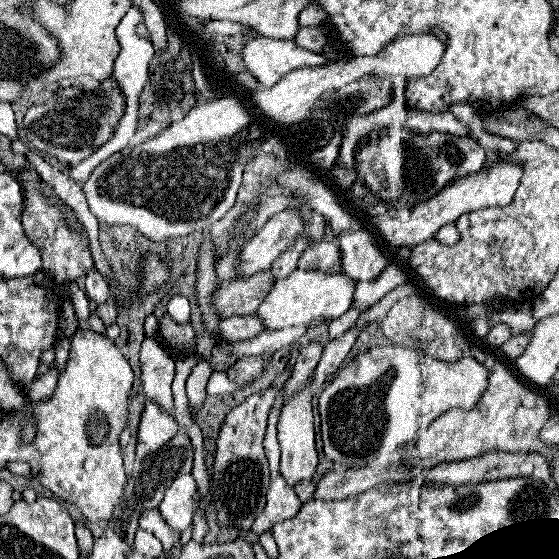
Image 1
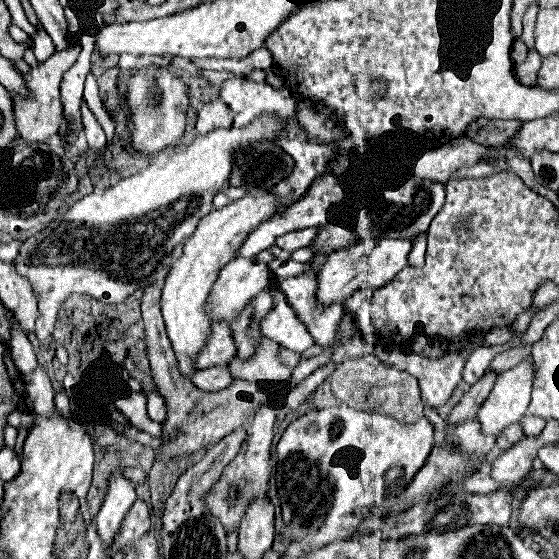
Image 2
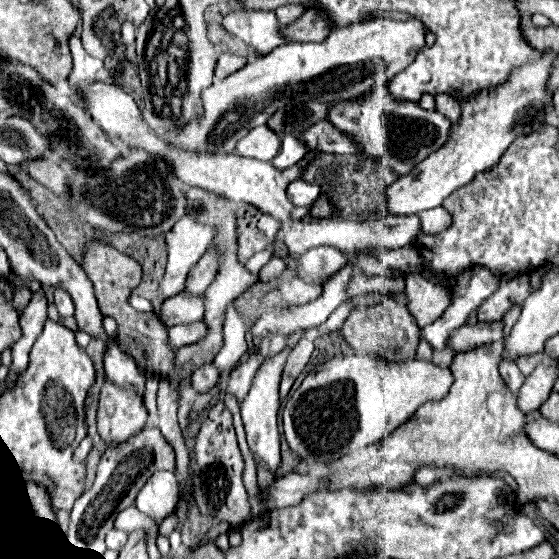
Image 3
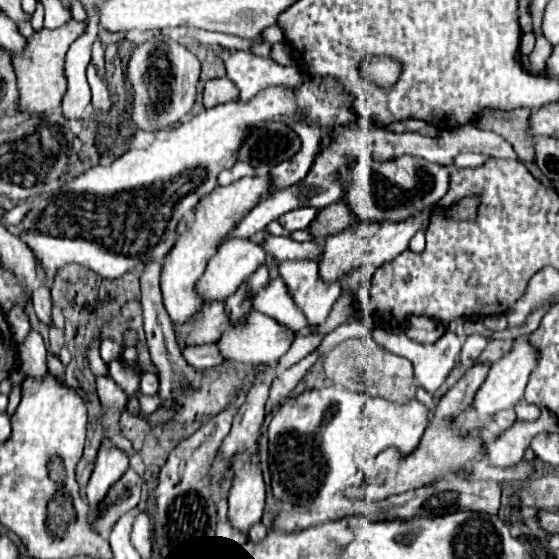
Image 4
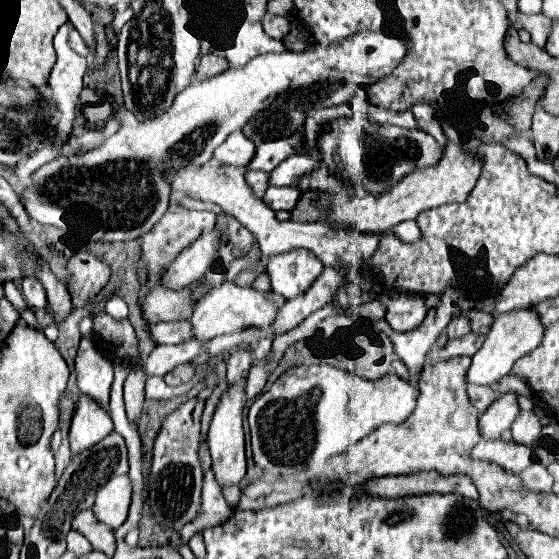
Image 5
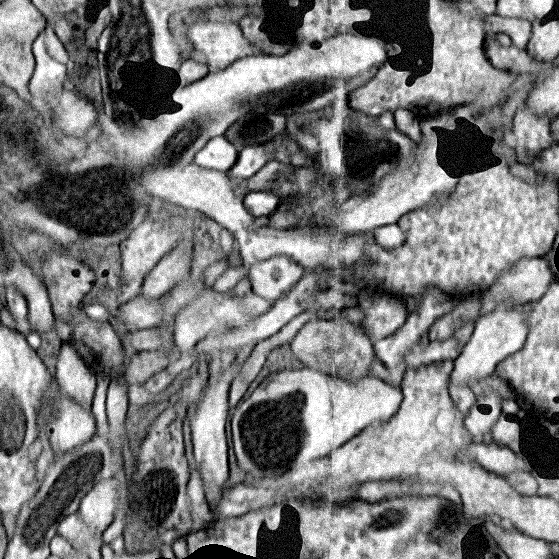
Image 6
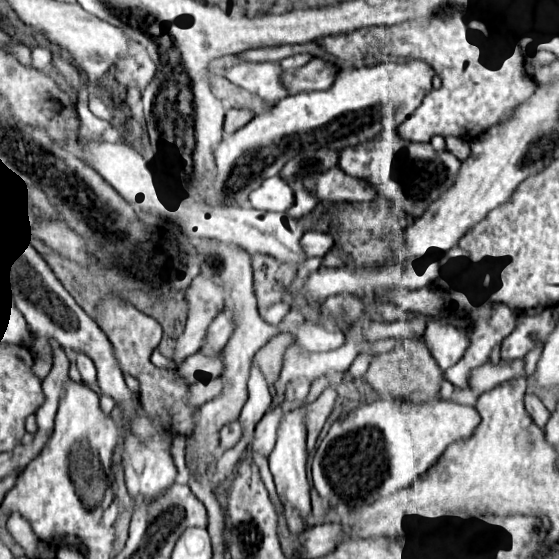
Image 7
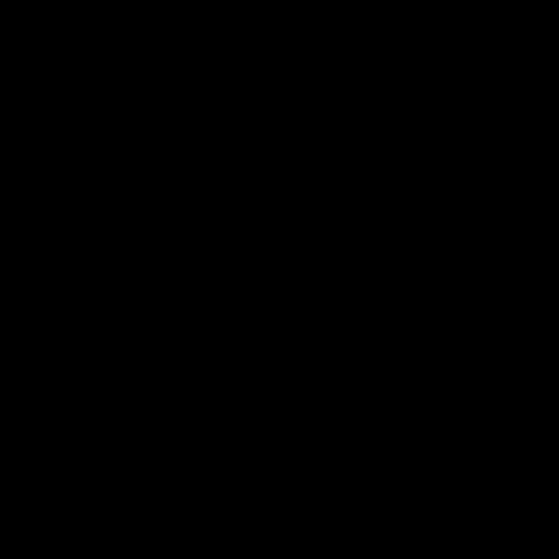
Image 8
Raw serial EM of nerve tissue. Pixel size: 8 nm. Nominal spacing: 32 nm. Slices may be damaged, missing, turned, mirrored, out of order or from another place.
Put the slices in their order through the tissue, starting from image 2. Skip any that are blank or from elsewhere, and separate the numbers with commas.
2, 4, 1, 5, 6, 3, 7

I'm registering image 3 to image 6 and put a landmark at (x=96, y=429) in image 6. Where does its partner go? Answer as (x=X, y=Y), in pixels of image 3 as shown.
(x=148, y=424)

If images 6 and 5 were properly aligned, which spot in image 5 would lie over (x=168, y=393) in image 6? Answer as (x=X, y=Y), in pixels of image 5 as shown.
(x=185, y=388)

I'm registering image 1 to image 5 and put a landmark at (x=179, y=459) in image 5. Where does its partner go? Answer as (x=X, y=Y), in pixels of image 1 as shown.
(x=247, y=453)

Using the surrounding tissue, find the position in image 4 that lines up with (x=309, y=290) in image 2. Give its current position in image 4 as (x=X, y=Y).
(x=308, y=270)

